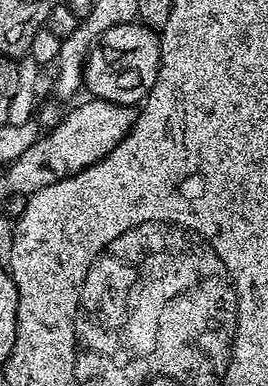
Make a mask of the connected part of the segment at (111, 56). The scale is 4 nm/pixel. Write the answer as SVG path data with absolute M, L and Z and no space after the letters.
M133 23L110 27L96 40L96 46L88 52L88 58L84 64L83 88L89 89L91 96L98 101L109 101L115 105L139 106L154 87L156 76L160 70L160 39L155 29L149 29L147 25Z

